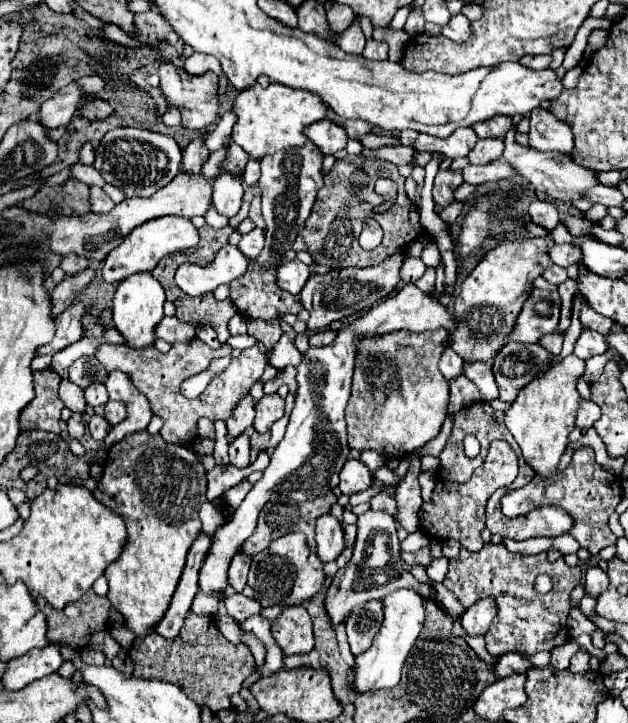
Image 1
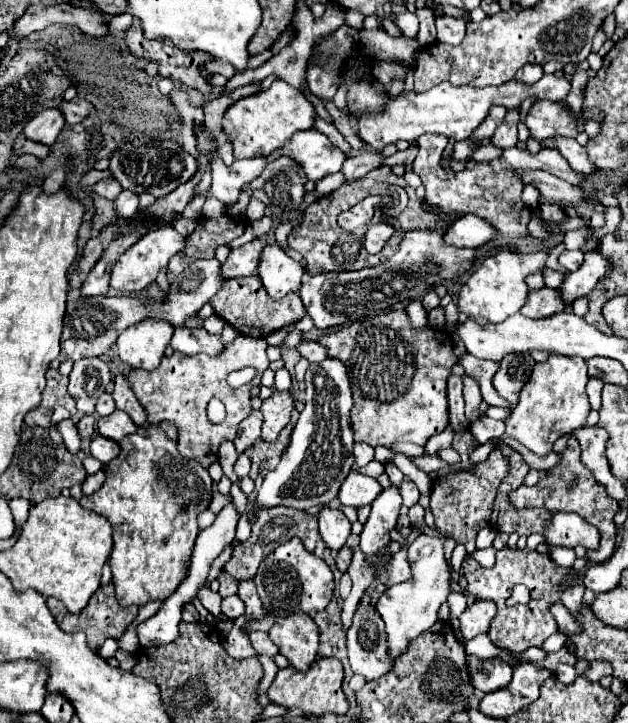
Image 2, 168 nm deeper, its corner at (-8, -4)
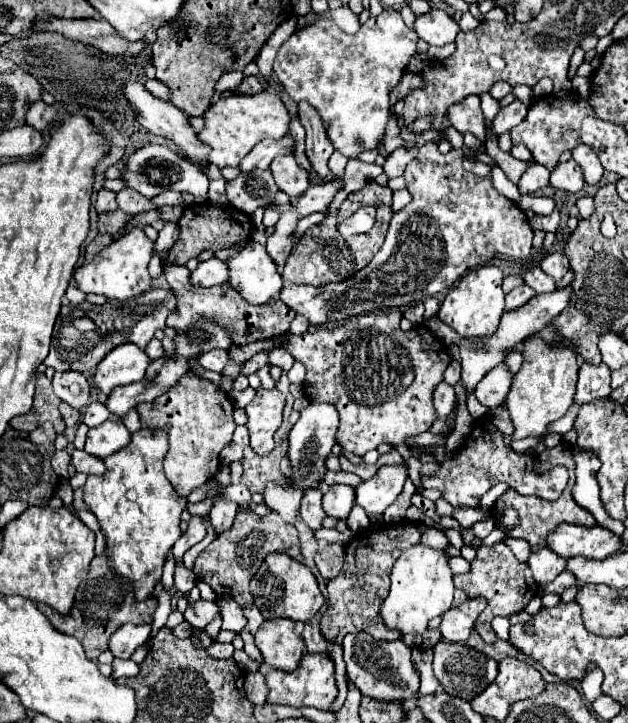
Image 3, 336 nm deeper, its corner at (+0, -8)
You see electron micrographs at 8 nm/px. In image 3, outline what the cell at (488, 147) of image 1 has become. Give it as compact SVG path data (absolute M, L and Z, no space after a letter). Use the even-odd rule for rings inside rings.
M518 99L514 103L510 103L508 107L502 107L500 113L492 121L492 127L490 127L492 133L496 137L500 137L502 133L506 133L512 127L516 127L518 123L522 123L524 117L526 117L526 113L528 113L528 107L522 101L518 101Z

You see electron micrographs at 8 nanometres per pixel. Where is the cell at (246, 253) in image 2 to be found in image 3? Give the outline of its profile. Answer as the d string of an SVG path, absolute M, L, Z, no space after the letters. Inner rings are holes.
M210 259L210 261L202 261L198 269L192 271L190 279L194 285L214 287L214 285L222 285L228 275L230 275L230 267L226 265L226 261Z

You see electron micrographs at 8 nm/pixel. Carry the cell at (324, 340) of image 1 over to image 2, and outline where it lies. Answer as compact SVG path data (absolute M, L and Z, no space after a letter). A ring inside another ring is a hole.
M302 341L298 345L298 351L304 359L308 359L310 363L320 363L326 359L326 349L322 349L322 345L314 343L314 341Z

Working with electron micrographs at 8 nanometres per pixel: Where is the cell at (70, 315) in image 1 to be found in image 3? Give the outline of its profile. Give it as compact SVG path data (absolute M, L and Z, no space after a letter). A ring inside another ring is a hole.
M150 289L138 297L134 297L132 301L106 301L104 305L76 305L76 307L62 307L56 327L54 327L54 335L52 335L52 347L50 347L50 355L44 359L44 365L54 367L56 371L90 371L94 369L116 345L120 343L136 343L138 347L146 347L148 341L154 337L156 329L166 329L166 317L176 309L176 297L172 289Z

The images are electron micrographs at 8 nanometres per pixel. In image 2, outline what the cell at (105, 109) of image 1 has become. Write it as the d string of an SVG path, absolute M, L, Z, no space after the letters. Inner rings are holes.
M78 95L72 101L62 101L58 109L62 111L62 115L64 115L64 119L66 119L68 125L80 123L88 113L94 111L94 107L86 99L80 99Z

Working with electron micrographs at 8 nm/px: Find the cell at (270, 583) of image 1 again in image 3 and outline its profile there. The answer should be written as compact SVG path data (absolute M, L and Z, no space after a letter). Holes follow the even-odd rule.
M270 553L260 565L254 581L250 581L250 593L254 593L254 605L260 609L264 619L288 617L292 621L310 621L324 603L316 575L304 565L286 557L284 553Z

